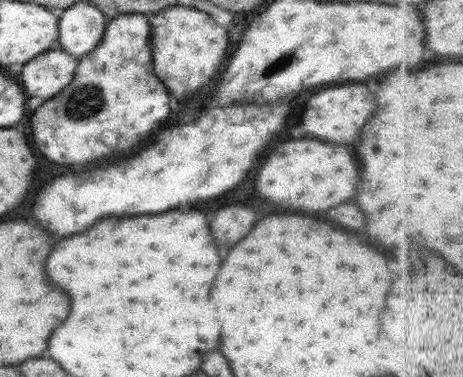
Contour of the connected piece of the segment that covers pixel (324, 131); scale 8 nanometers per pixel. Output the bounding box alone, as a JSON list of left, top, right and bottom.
[300,85,374,145]

